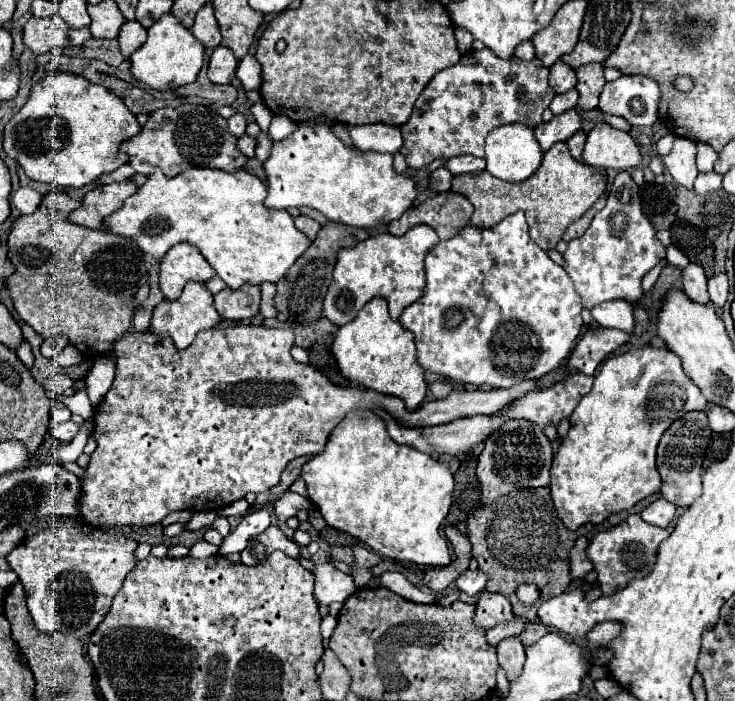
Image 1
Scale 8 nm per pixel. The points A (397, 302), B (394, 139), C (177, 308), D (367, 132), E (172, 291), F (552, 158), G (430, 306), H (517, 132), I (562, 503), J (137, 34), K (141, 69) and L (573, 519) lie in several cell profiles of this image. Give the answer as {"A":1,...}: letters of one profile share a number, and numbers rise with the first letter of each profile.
{"A":1,"B":2,"C":3,"D":2,"E":4,"F":5,"G":6,"H":7,"I":8,"J":9,"K":10,"L":8}

